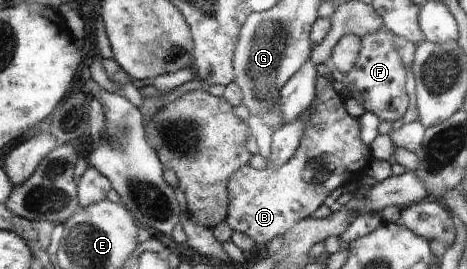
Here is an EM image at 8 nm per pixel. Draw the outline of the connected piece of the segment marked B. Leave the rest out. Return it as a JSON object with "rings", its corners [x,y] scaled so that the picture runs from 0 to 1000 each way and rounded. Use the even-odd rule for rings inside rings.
{"rings":[[[690,234],[679,242],[679,253],[685,271],[677,297],[679,357],[666,394],[668,424],[651,461],[634,565],[595,625],[552,632],[535,613],[512,625],[486,680],[493,773],[482,822],[499,859],[525,862],[557,907],[574,907],[587,885],[612,870],[655,803],[668,807],[668,796],[694,758],[707,717],[741,688],[741,677],[749,677],[762,647],[771,647],[788,617],[788,595],[792,595],[792,558],[771,520],[771,454],[741,416],[737,364],[711,323],[713,297],[702,283],[711,264],[709,245],[704,234]]]}

